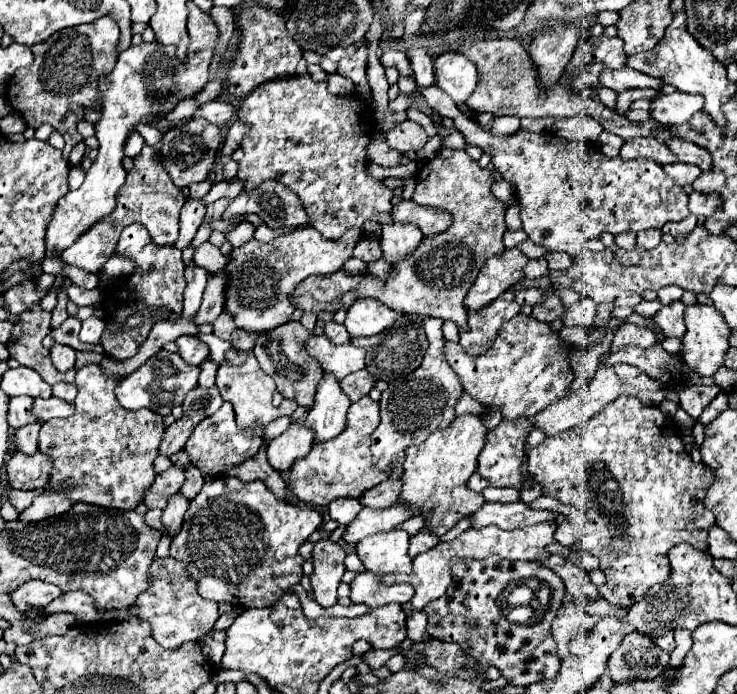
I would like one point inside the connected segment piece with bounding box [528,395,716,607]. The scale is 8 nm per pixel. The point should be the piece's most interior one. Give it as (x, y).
(659, 501)

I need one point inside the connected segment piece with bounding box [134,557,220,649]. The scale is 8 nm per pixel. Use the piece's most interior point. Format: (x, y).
(177, 613)

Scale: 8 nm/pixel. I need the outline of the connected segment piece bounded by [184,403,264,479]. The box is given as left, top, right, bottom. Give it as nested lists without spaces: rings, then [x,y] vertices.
[[[224,403],[220,411],[216,411],[212,417],[204,419],[194,433],[190,435],[190,439],[184,445],[184,451],[188,453],[192,465],[196,465],[204,479],[216,479],[216,477],[224,477],[224,473],[240,463],[244,463],[246,459],[256,457],[260,445],[264,441],[264,427],[246,427],[240,429],[234,421],[234,409],[230,403]]]

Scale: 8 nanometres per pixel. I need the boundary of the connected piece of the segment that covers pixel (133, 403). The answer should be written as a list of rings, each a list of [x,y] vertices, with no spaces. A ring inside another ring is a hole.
[[[162,349],[160,353],[156,353],[156,357],[152,357],[152,361],[146,361],[140,369],[136,369],[128,377],[120,379],[120,385],[116,385],[114,393],[124,409],[138,411],[142,407],[146,407],[146,409],[166,417],[166,415],[170,415],[172,407],[182,405],[184,395],[196,387],[198,375],[200,375],[200,367],[188,365],[182,361],[182,357],[178,353],[168,353]]]

